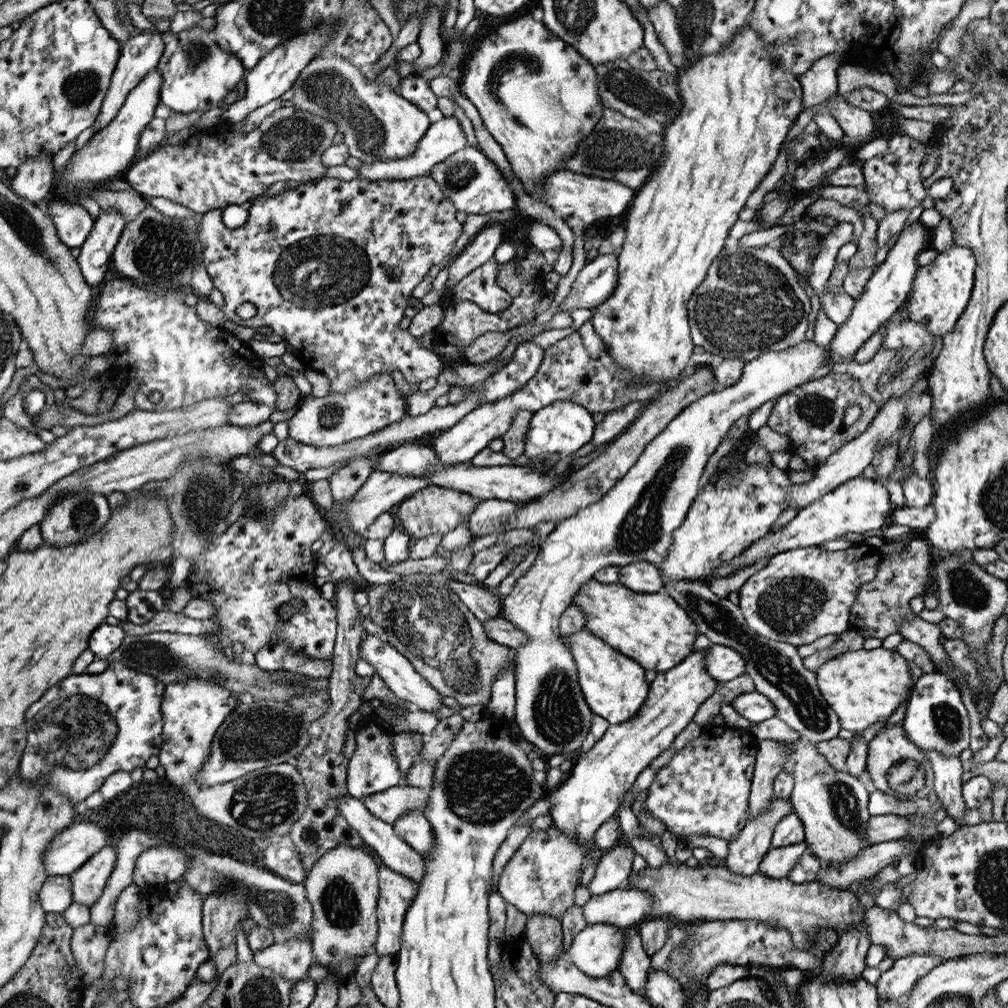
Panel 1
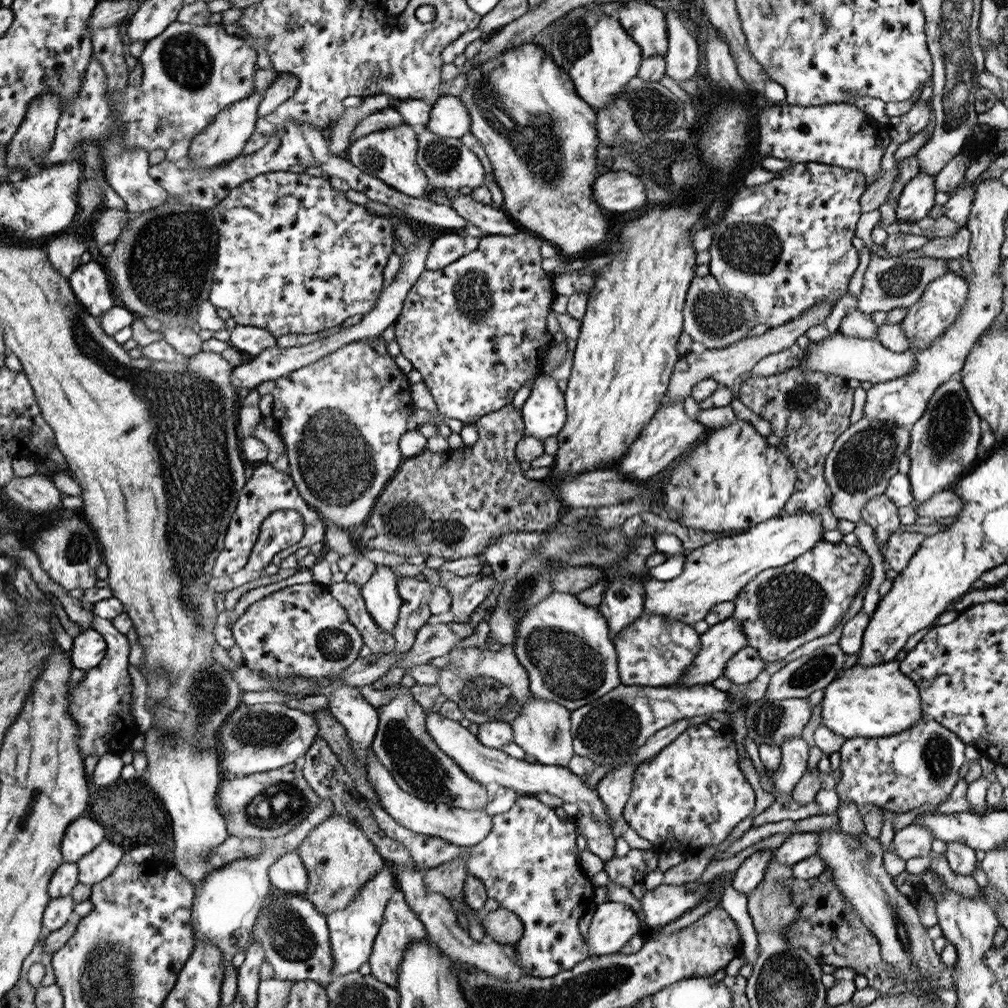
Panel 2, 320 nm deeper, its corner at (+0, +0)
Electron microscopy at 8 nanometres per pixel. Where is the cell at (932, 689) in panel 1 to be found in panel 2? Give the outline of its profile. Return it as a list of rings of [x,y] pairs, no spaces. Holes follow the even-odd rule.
[[[927,715],[912,727],[900,734],[882,736],[880,738],[846,739],[842,748],[835,755],[835,766],[842,771],[842,778],[835,784],[839,799],[853,800],[860,808],[866,804],[877,804],[880,808],[890,812],[910,812],[924,804],[938,804],[948,800],[954,786],[960,780],[960,769],[966,763],[966,744],[962,742],[950,729],[942,726],[938,721]]]

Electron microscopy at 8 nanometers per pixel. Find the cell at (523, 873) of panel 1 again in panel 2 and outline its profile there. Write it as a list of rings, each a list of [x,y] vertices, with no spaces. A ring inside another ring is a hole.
[[[518,796],[515,804],[510,807],[507,812],[498,813],[496,815],[492,815],[491,819],[493,822],[493,827],[491,831],[488,833],[488,836],[482,842],[475,844],[473,847],[463,847],[463,846],[456,846],[450,844],[447,840],[433,837],[433,836],[426,836],[421,834],[416,834],[404,826],[398,824],[377,802],[369,802],[369,807],[373,812],[374,818],[378,823],[378,826],[390,837],[398,842],[404,844],[404,846],[409,850],[410,856],[413,858],[413,861],[417,864],[417,867],[420,870],[424,871],[426,869],[431,869],[437,866],[440,866],[444,863],[449,863],[453,858],[467,858],[465,862],[467,862],[467,875],[471,874],[474,878],[482,881],[484,888],[486,889],[486,893],[488,893],[488,897],[498,901],[500,907],[511,910],[518,918],[523,922],[524,925],[524,932],[522,936],[513,944],[513,949],[515,952],[515,956],[517,956],[517,960],[519,960],[519,964],[521,964],[521,970],[524,972],[531,972],[534,977],[538,978],[550,978],[551,976],[556,976],[558,973],[570,970],[574,968],[578,963],[584,962],[586,958],[590,955],[589,948],[587,947],[587,942],[580,934],[579,931],[579,922],[580,919],[588,912],[590,909],[594,907],[594,900],[595,900],[595,890],[596,887],[592,885],[591,878],[589,878],[581,865],[577,861],[577,852],[578,847],[576,847],[576,837],[579,835],[577,832],[577,826],[574,823],[573,819],[561,818],[555,813],[555,809],[552,807],[548,807],[548,805],[542,803],[540,800],[537,800],[535,796]]]

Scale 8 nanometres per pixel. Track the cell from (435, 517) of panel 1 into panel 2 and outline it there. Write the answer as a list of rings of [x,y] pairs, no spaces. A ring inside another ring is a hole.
[[[509,404],[499,408],[498,411],[490,412],[482,419],[474,422],[474,426],[477,428],[479,438],[475,444],[462,445],[457,449],[446,449],[444,452],[430,452],[429,450],[420,453],[419,455],[406,459],[406,462],[402,464],[397,475],[390,480],[389,484],[384,491],[381,492],[381,496],[378,498],[370,518],[366,520],[366,524],[363,525],[361,532],[360,545],[368,547],[370,549],[376,548],[376,550],[386,550],[386,552],[394,552],[394,554],[400,554],[400,556],[418,556],[419,554],[428,554],[428,556],[439,556],[444,558],[447,566],[452,560],[458,560],[459,558],[466,558],[467,556],[482,556],[487,546],[497,538],[500,538],[507,532],[545,532],[549,530],[554,524],[556,524],[559,516],[564,510],[564,502],[562,502],[559,494],[553,489],[553,484],[550,482],[550,478],[545,480],[532,480],[524,476],[524,471],[520,467],[520,461],[516,457],[515,446],[521,439],[522,432],[525,430],[524,421],[522,421],[522,410],[518,411],[514,409],[514,405]]]

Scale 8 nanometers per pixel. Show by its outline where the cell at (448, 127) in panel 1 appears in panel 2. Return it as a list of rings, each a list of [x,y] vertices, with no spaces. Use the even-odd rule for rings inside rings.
[[[440,95],[431,105],[425,127],[436,136],[460,139],[470,132],[471,116],[460,97]]]

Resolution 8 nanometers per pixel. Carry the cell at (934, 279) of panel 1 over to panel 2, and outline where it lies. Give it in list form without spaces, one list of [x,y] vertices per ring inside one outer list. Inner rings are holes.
[[[948,272],[934,280],[922,293],[920,300],[907,308],[906,316],[902,319],[901,327],[913,350],[928,348],[934,340],[942,336],[946,329],[954,324],[961,308],[965,307],[969,293],[967,278],[961,278]]]

